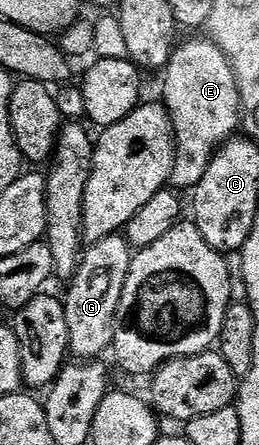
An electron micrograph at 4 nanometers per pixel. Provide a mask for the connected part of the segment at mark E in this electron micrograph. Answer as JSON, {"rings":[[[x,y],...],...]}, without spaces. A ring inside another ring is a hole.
{"rings":[[[212,39],[189,40],[186,44],[178,43],[169,56],[167,66],[160,73],[161,96],[165,112],[169,115],[169,125],[173,127],[173,169],[169,175],[169,184],[174,189],[192,190],[203,182],[207,166],[218,148],[238,131],[241,119],[241,95],[237,89],[237,79],[229,60]]]}

